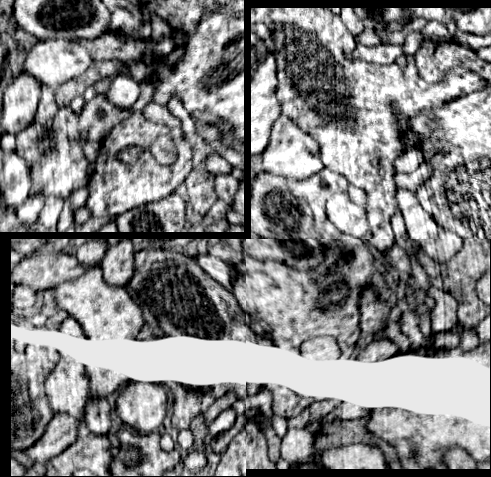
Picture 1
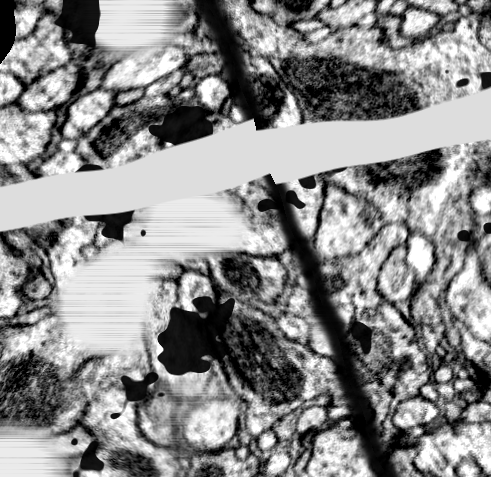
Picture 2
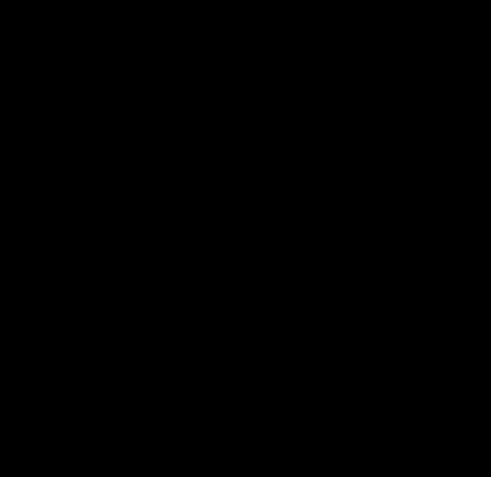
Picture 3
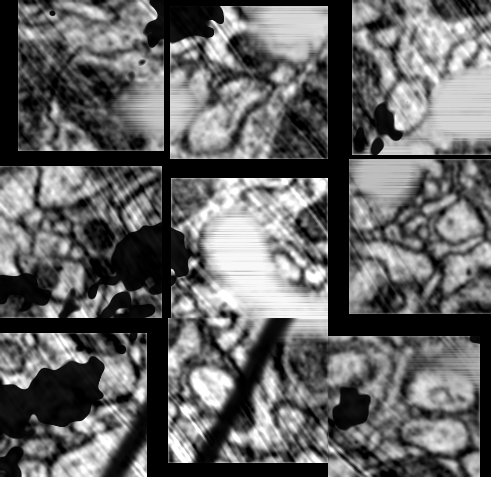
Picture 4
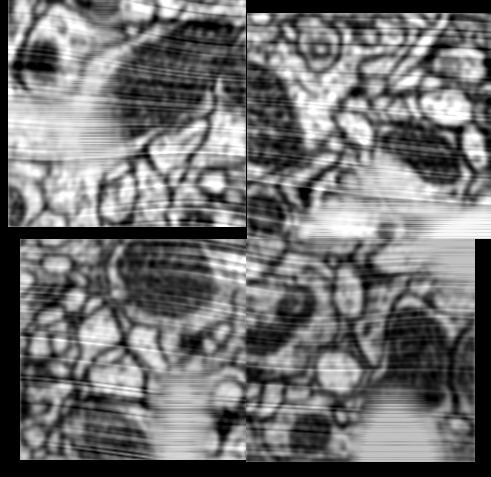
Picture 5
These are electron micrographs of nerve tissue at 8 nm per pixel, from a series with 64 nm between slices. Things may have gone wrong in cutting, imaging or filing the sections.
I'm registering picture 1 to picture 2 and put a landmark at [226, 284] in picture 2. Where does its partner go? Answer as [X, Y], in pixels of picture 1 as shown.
[144, 244]

